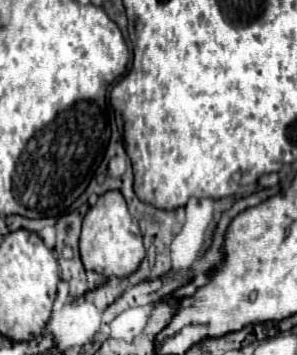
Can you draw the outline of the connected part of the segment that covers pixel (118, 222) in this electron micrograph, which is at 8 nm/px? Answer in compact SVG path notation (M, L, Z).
M117 191L103 193L97 203L83 217L83 233L79 241L81 259L87 271L97 271L105 277L127 277L131 275L141 259L145 257L145 247L141 241L141 231L137 221L131 219L125 199Z

